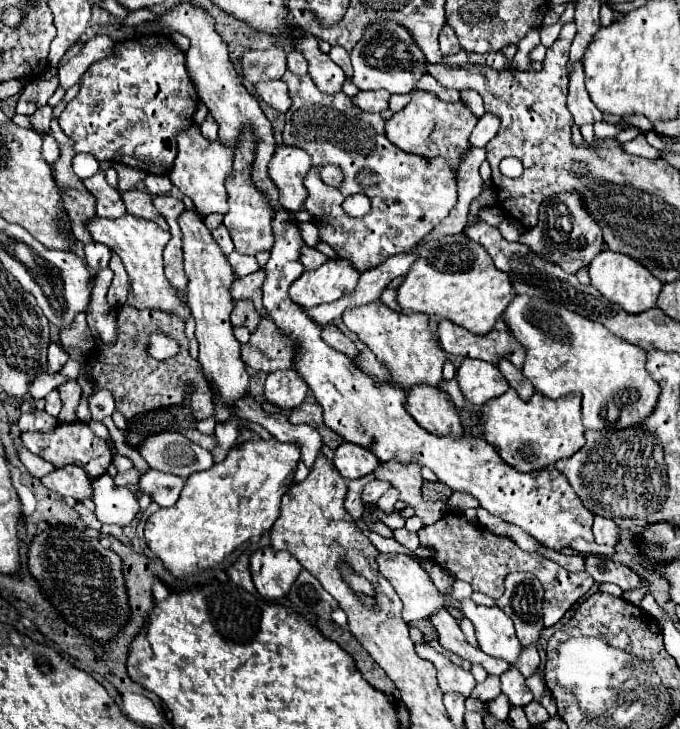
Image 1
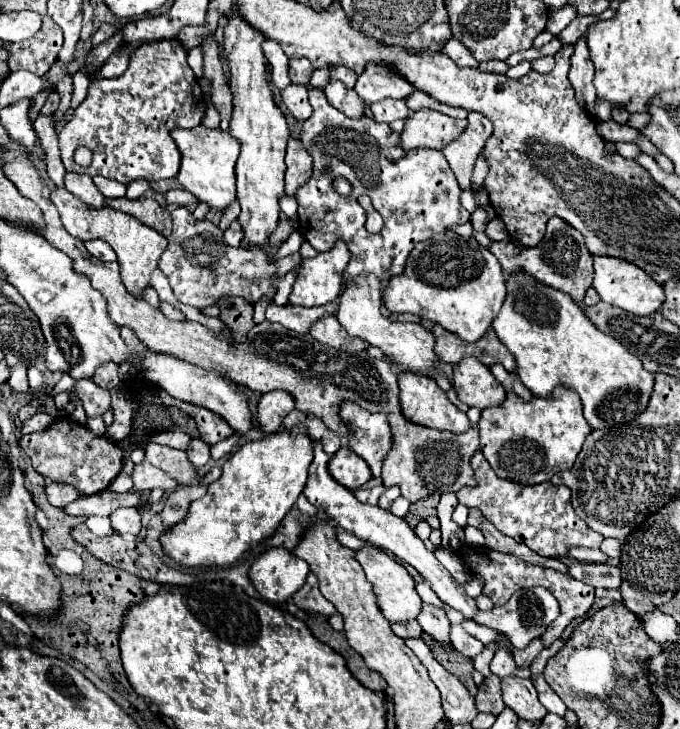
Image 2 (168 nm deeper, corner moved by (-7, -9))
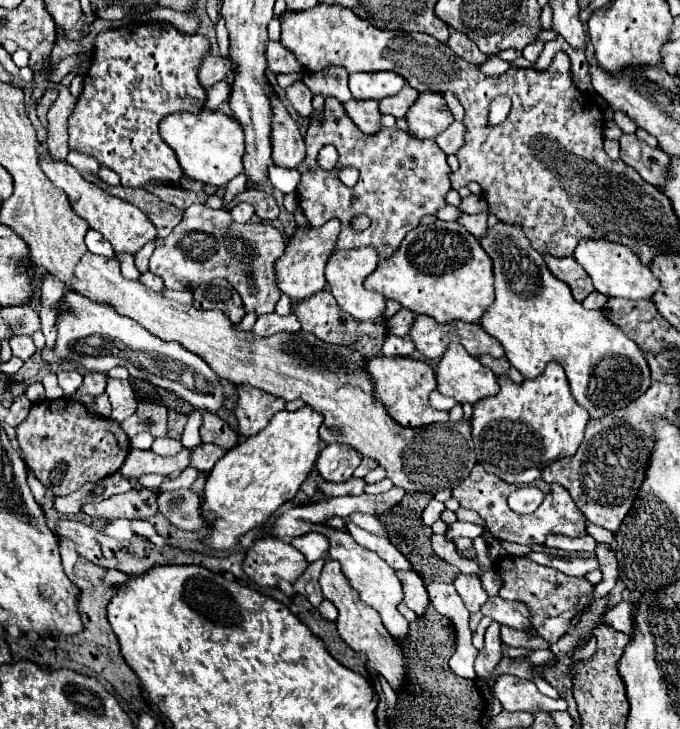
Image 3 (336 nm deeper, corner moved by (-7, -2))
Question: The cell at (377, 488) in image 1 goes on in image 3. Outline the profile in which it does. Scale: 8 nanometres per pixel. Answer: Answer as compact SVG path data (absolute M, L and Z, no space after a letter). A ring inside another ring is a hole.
M349 478L347 482L335 484L335 482L323 482L321 490L325 490L325 494L331 496L359 496L365 492L367 482L361 478Z

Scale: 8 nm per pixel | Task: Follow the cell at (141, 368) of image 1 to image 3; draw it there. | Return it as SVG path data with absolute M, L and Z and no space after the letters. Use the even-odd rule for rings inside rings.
M203 412L203 424L201 424L201 440L217 444L225 450L233 448L237 444L237 434L231 430L229 422L219 418L217 414Z

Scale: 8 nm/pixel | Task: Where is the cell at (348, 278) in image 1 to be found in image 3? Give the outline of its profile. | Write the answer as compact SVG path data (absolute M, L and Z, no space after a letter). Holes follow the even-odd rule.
M337 218L329 220L329 224L319 228L313 228L313 226L297 228L295 236L287 244L285 258L277 260L277 280L279 280L281 292L285 292L291 300L305 300L325 288L327 284L325 264L337 246L339 230L341 230L341 222L337 222Z

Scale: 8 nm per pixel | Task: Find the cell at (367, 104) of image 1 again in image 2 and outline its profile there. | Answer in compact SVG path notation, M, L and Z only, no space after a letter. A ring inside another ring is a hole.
M385 99L385 101L373 103L371 111L373 111L375 121L379 121L379 123L391 123L395 119L407 119L407 115L409 115L405 99L401 99L401 101Z

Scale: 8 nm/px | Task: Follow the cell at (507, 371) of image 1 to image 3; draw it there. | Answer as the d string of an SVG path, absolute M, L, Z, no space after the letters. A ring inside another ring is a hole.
M481 356L479 358L487 368L491 368L497 376L507 376L507 378L511 378L515 384L521 384L523 382L523 376L509 364L509 360L507 358L493 358L493 356Z

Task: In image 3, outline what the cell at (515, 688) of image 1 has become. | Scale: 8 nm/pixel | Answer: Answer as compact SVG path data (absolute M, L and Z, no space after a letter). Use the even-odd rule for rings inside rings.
M503 674L493 684L495 696L501 700L503 708L509 712L553 712L553 710L565 710L567 702L563 698L553 700L547 698L537 690L537 686L529 680Z

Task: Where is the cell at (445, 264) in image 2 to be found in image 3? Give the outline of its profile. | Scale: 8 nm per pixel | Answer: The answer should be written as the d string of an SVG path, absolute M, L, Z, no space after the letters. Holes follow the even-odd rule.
M437 220L431 226L411 230L397 254L389 262L379 262L365 286L383 294L387 300L397 300L415 314L427 314L439 324L449 324L453 320L479 322L493 304L493 282L493 262L481 242L461 224Z

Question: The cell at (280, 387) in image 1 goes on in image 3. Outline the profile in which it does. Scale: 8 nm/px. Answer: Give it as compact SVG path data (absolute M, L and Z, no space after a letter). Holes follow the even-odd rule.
M239 386L239 404L235 408L239 420L239 432L243 436L253 436L267 426L269 418L285 410L285 402L265 390L253 386Z

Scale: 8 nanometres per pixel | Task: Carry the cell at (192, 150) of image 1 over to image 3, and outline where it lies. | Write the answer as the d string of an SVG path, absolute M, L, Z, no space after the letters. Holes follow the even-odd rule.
M203 110L201 114L171 114L163 118L159 130L163 140L175 150L183 174L189 176L191 180L199 180L203 184L221 188L231 178L241 174L245 136L241 126L231 116L211 110Z

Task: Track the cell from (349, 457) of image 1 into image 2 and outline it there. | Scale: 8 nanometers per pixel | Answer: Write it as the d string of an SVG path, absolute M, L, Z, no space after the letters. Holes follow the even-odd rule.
M343 445L331 459L327 465L331 477L341 483L347 489L357 489L363 487L369 479L371 479L371 471L369 465L357 457L357 453L353 453L347 445Z

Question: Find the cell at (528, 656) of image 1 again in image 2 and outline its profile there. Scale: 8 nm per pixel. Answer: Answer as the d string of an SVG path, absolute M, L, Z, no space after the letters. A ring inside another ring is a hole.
M537 639L537 641L531 641L525 649L513 649L513 657L519 667L525 667L525 665L531 665L531 661L541 653L541 649L543 649L543 643L541 639Z

